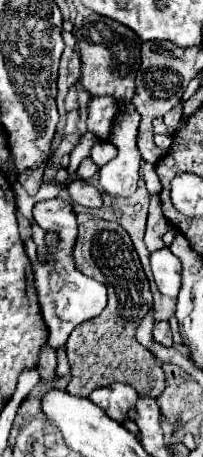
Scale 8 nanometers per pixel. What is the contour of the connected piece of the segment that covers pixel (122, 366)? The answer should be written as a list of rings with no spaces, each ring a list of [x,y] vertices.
[[[80,213],[78,225],[80,233],[74,247],[76,267],[80,267],[84,275],[106,285],[108,305],[96,319],[76,327],[68,339],[66,353],[72,367],[68,393],[74,397],[88,397],[92,389],[120,381],[132,385],[142,397],[158,397],[164,391],[164,371],[156,363],[156,357],[134,337],[140,319],[154,303],[130,235],[116,221],[106,221],[92,213]]]

